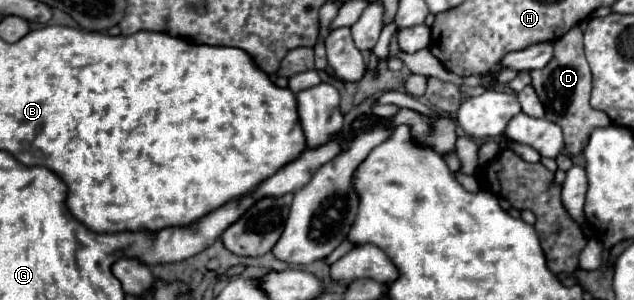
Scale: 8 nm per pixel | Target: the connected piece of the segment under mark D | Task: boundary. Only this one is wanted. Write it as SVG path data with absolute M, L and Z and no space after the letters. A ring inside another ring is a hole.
M575 25L555 43L555 53L549 65L531 71L531 77L533 77L533 89L537 91L545 107L545 117L563 129L565 149L569 151L569 155L577 155L583 151L585 141L589 141L589 133L593 133L593 129L611 125L609 117L603 111L597 111L589 105L591 69L583 55L583 33L579 25Z

